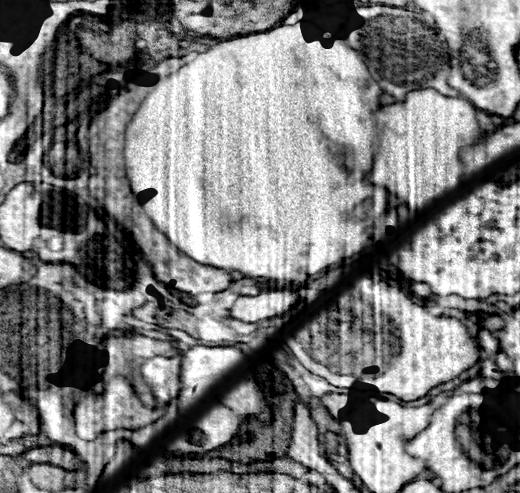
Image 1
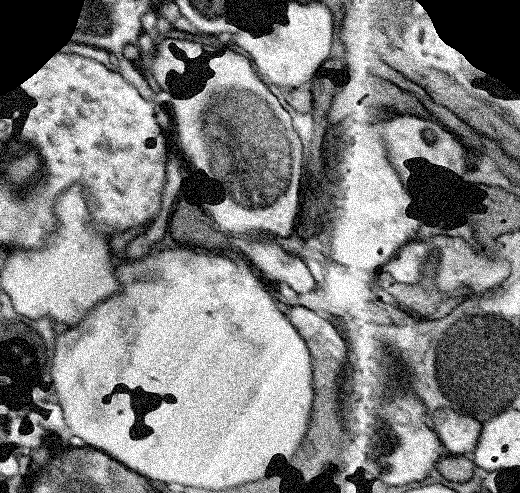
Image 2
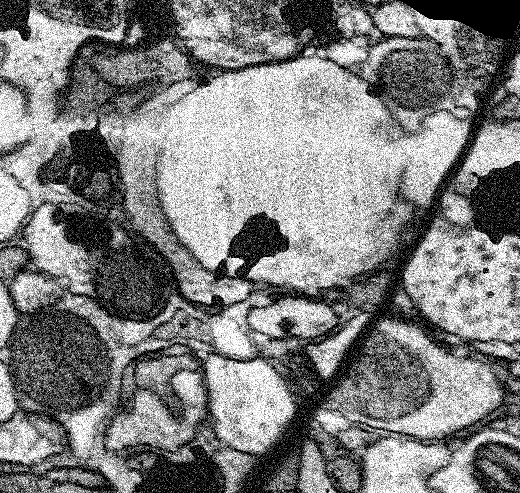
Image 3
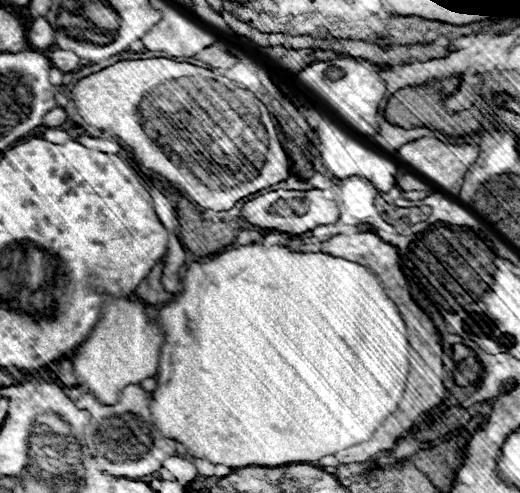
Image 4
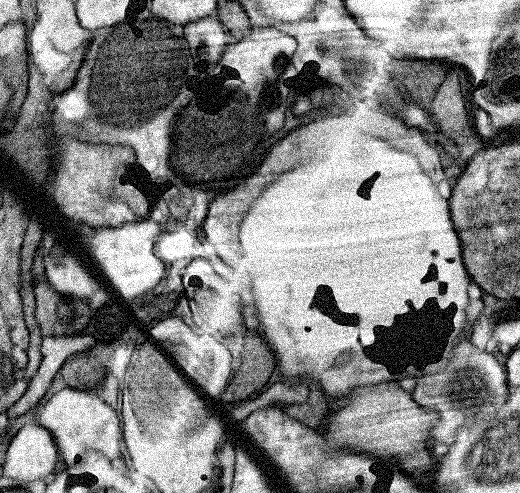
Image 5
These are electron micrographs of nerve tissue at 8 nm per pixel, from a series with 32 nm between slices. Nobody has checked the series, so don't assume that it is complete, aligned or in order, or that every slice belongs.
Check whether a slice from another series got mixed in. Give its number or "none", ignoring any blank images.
none

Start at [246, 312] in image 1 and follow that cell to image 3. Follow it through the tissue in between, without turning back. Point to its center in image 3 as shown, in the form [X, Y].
[289, 316]

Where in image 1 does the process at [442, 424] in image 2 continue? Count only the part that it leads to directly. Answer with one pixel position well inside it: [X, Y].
[2, 268]

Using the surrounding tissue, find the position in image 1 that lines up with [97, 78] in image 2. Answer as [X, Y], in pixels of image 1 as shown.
[500, 279]

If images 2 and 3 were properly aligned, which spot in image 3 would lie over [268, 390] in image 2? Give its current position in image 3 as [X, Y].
[217, 217]

